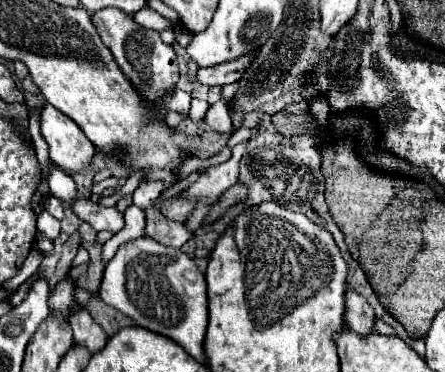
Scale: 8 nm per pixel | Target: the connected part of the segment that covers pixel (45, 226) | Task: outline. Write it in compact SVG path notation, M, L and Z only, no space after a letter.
M46 210L40 213L37 218L36 226L38 232L46 235L51 241L58 237L60 233L60 221L54 218Z

